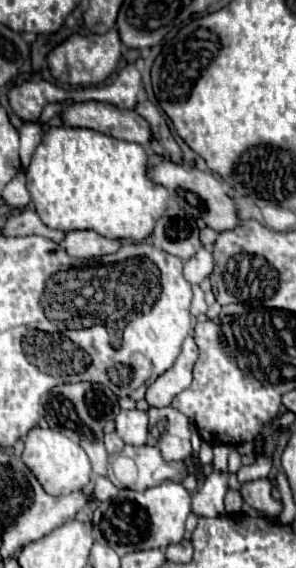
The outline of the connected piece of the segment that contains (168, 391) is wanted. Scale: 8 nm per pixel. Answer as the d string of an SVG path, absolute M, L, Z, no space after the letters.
M187 337L183 341L183 351L179 359L175 361L175 365L147 387L145 399L151 407L169 407L173 397L191 385L193 365L195 365L197 355L199 351L193 337Z

